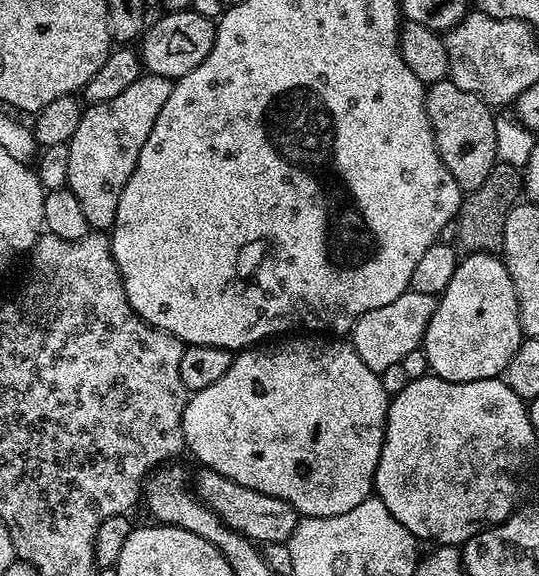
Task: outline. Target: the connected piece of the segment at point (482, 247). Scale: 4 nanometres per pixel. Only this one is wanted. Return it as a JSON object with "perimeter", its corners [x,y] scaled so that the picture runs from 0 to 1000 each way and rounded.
{"perimeter":[[[918,285],[907,297],[907,304],[900,304],[900,318],[892,318],[892,325],[872,330],[861,340],[859,351],[852,354],[852,368],[846,370],[840,385],[846,411],[842,417],[848,420],[850,431],[861,441],[924,441],[933,431],[937,380],[950,359],[965,347],[970,333],[970,300],[952,288]]]}

